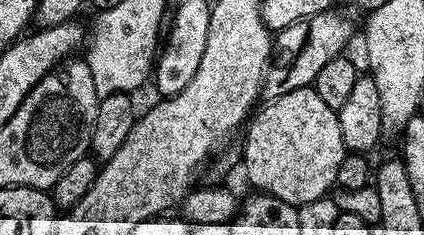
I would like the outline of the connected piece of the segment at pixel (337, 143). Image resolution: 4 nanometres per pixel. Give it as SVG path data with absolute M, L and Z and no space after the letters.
M312 86L270 99L264 106L247 123L245 155L243 151L246 177L258 192L274 195L284 203L302 205L326 198L334 190L339 165L347 154L337 112L319 98Z

